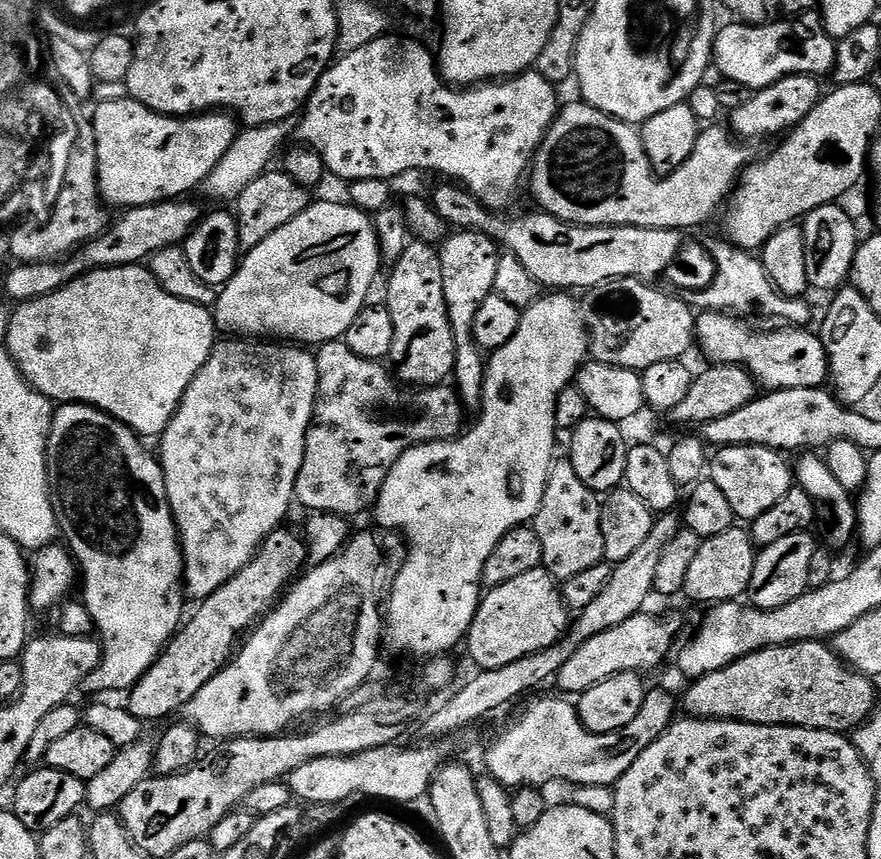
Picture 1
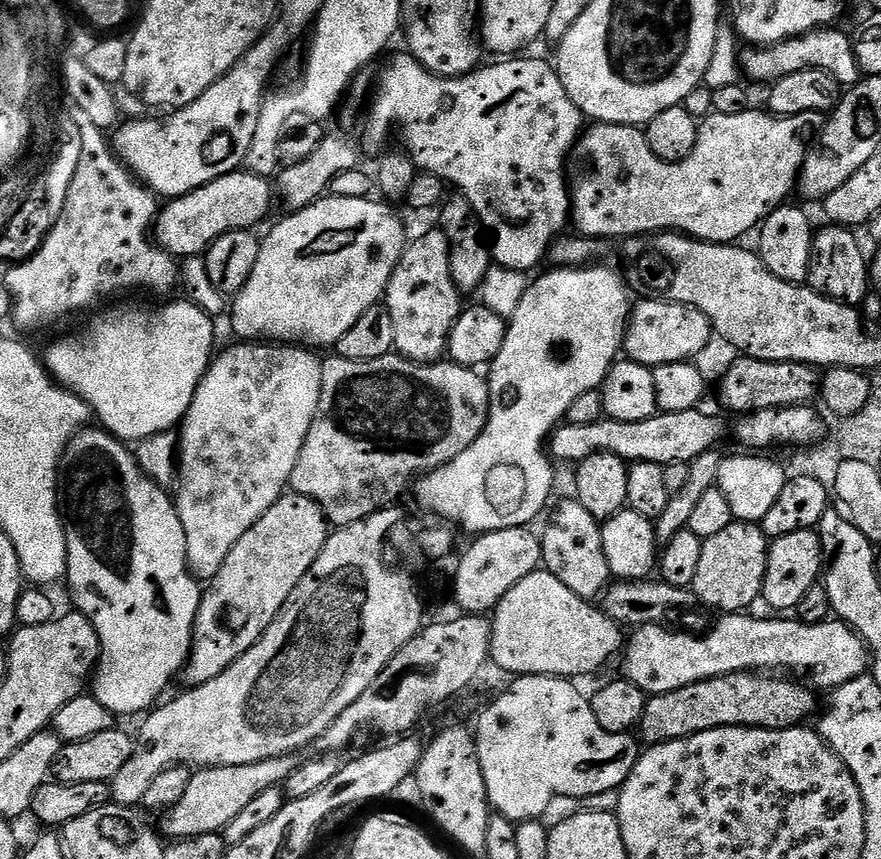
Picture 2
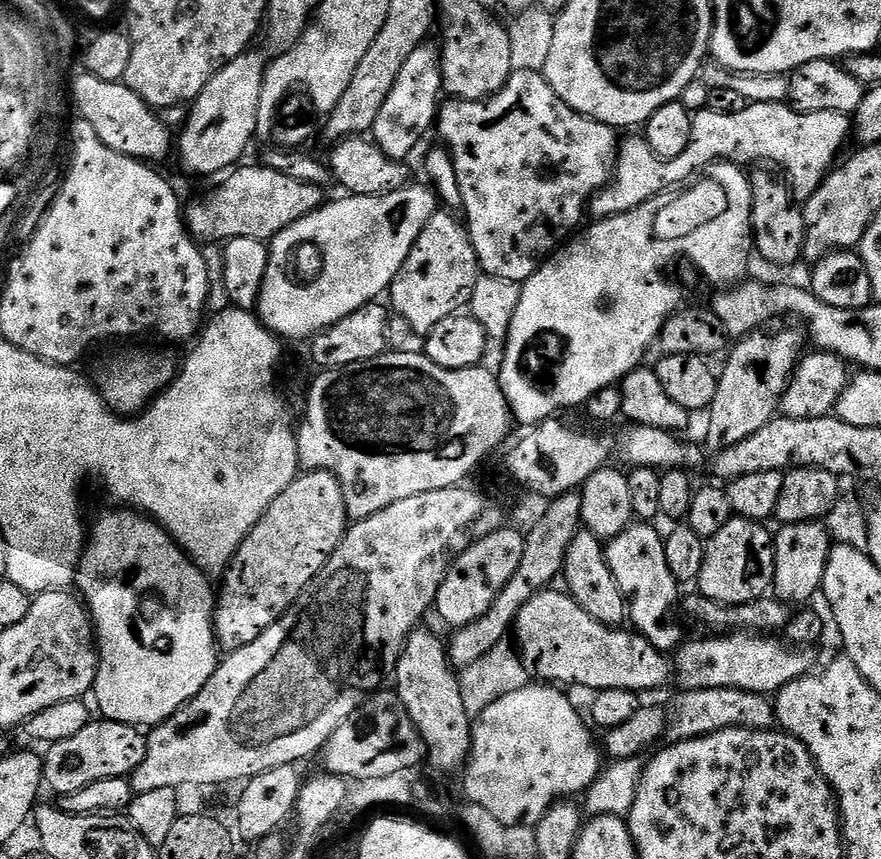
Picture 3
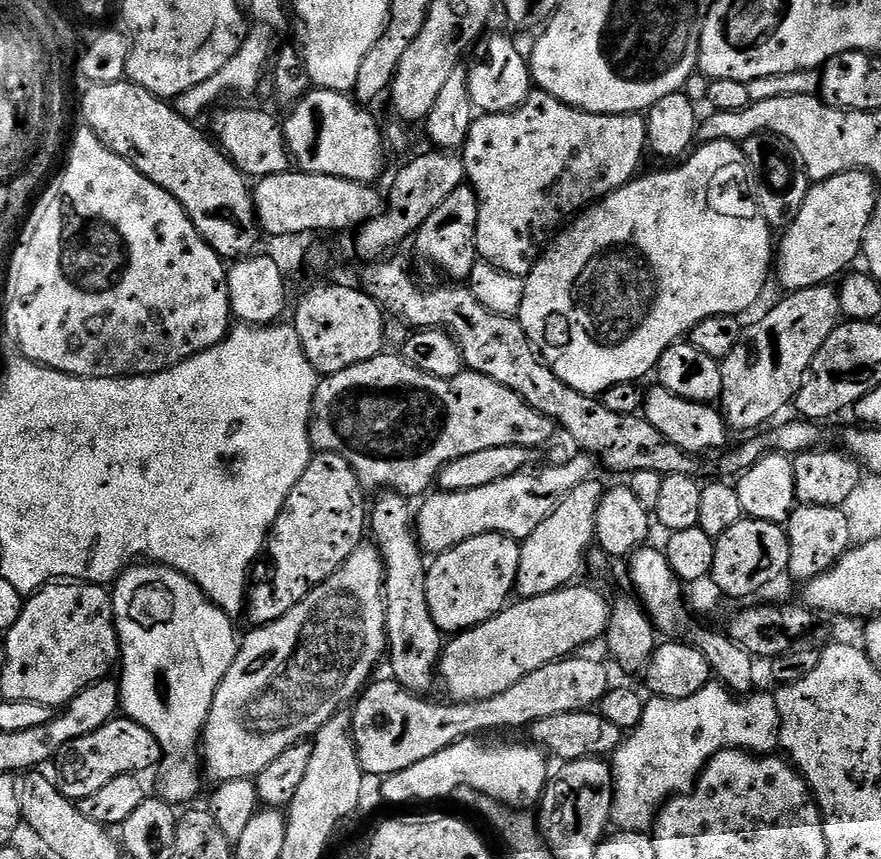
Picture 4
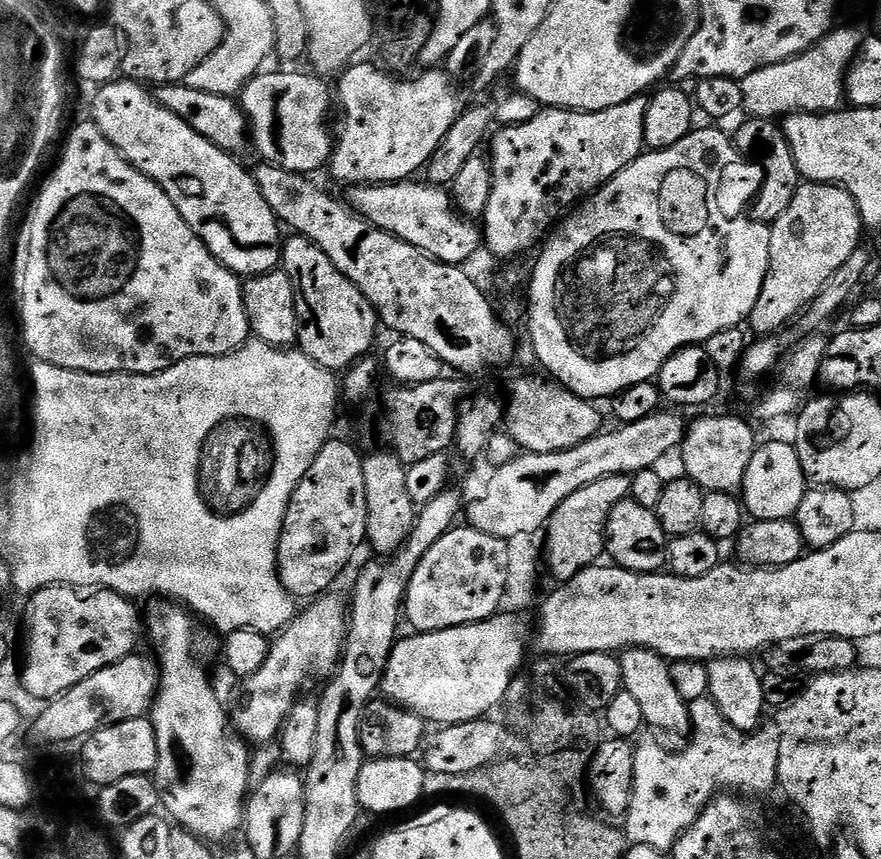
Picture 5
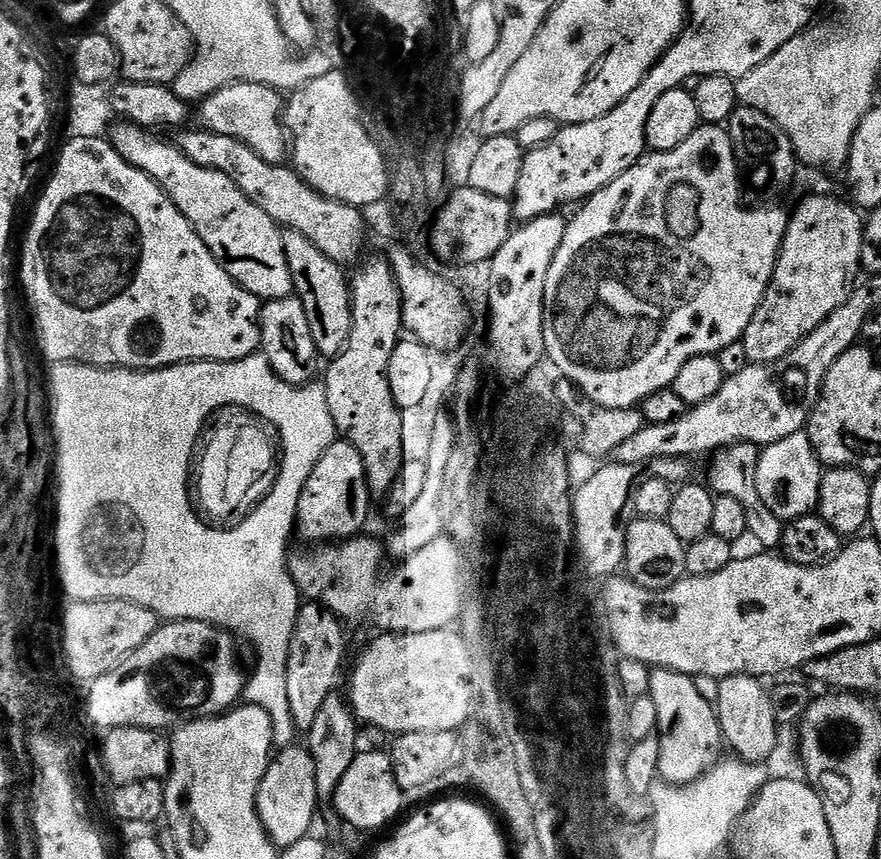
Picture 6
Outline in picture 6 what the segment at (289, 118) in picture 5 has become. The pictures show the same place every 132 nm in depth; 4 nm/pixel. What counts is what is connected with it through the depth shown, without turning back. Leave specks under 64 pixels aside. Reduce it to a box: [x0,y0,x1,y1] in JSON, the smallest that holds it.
[198,82,290,164]

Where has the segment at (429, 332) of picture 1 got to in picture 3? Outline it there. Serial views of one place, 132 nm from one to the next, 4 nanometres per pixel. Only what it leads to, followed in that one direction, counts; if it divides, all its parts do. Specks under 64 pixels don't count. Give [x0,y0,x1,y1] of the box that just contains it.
[390,210,481,338]

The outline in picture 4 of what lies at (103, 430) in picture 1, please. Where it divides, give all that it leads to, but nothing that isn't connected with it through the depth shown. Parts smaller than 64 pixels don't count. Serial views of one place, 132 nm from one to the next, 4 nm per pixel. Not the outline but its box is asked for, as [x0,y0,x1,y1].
[112,562,238,806]

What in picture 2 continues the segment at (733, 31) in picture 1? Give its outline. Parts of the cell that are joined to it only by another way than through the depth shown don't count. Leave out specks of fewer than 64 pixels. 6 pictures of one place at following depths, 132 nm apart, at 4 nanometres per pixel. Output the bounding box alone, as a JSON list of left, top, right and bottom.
[738,26,862,86]

